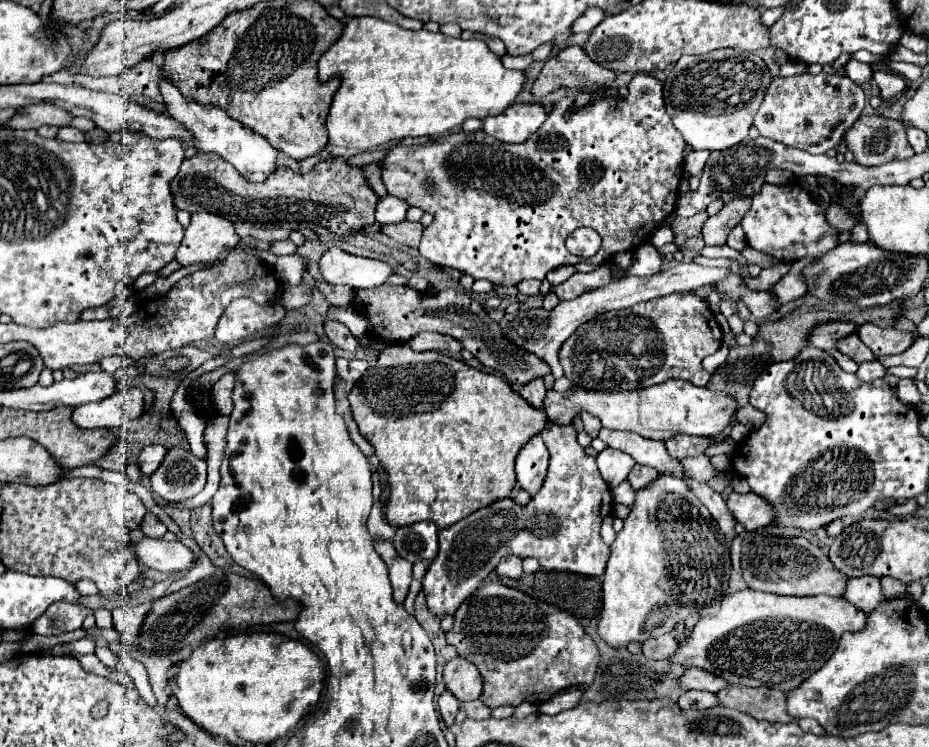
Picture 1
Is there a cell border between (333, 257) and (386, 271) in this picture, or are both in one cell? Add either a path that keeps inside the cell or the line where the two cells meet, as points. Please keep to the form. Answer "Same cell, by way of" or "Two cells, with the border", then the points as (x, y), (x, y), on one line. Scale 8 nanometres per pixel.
Same cell, by way of (360, 263)

